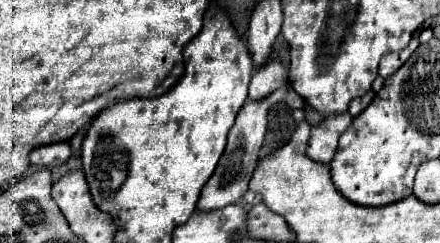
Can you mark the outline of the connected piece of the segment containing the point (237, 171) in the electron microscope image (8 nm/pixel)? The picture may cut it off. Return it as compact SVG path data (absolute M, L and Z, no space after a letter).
M290 86L277 89L261 101L253 101L253 99L245 101L245 105L239 109L239 113L235 117L233 127L229 129L227 147L217 163L217 169L213 171L211 179L205 183L205 187L201 191L197 209L207 209L207 211L221 209L221 207L231 205L243 197L243 193L247 191L247 183L251 179L251 173L257 167L259 149L263 145L263 137L265 137L265 129L267 129L267 113L269 113L271 106L280 101L284 101L292 109L304 108L304 100Z

